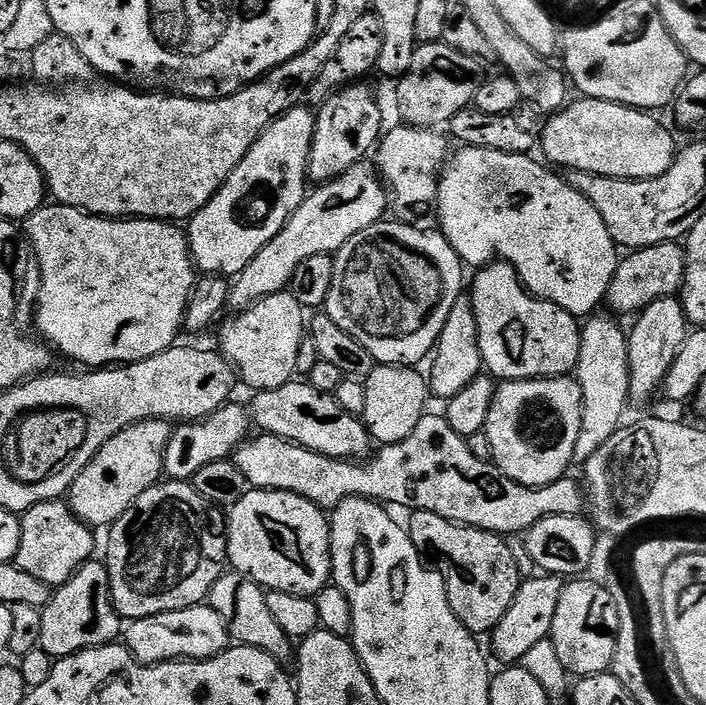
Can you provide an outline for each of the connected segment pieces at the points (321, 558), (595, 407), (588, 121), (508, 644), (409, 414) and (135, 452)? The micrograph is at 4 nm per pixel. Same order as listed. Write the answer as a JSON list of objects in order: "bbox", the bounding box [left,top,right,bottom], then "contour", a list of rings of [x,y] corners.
[{"bbox":[227,490,332,597],"contour":[[[250,490],[242,502],[227,513],[228,558],[231,567],[240,575],[248,577],[268,592],[298,594],[315,597],[329,587],[332,580],[332,555],[330,554],[329,517],[325,509],[293,492],[265,492]]]},{"bbox":[572,315,630,466],"contour":[[[593,315],[583,321],[580,329],[580,353],[574,373],[582,390],[582,426],[578,430],[578,442],[574,446],[572,458],[580,466],[586,463],[590,454],[594,454],[594,450],[602,450],[602,446],[606,446],[606,442],[610,442],[610,438],[614,438],[614,434],[620,431],[625,423],[624,411],[630,405],[626,332],[614,321],[600,315]]]},{"bbox":[538,98,678,180],"contour":[[[576,98],[565,104],[559,112],[553,112],[545,119],[548,121],[544,124],[544,133],[539,133],[538,144],[541,149],[544,147],[543,159],[557,169],[564,168],[560,170],[588,172],[591,176],[619,180],[658,178],[666,174],[666,170],[670,170],[670,166],[676,161],[678,143],[676,144],[675,138],[672,137],[671,130],[666,125],[659,124],[652,116],[655,115],[651,111],[628,108],[625,104]]]},{"bbox":[490,574,565,666],"contour":[[[535,574],[529,578],[521,579],[520,593],[514,598],[510,610],[498,622],[498,626],[492,629],[490,639],[492,648],[496,651],[496,656],[508,666],[515,665],[517,662],[524,662],[524,659],[539,646],[540,643],[547,641],[552,635],[554,626],[554,614],[558,610],[558,598],[562,598],[562,590],[565,581],[559,576],[547,574]]]},{"bbox":[362,364,430,445],"contour":[[[376,364],[369,376],[363,377],[366,406],[362,417],[369,436],[377,445],[397,444],[410,434],[414,434],[414,426],[422,422],[429,411],[430,389],[423,371],[412,366],[398,364]]]},{"bbox":[66,420,173,530],"contour":[[[143,420],[141,424],[131,424],[126,430],[114,434],[98,454],[74,478],[66,493],[66,503],[81,522],[93,530],[107,529],[115,524],[132,503],[146,490],[161,483],[164,476],[164,455],[170,442],[173,425],[166,420]]]}]

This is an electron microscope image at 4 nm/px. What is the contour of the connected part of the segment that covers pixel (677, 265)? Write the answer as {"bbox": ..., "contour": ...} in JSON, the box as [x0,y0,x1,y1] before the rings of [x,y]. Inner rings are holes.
{"bbox":[606,240,686,317],"contour":[[[671,240],[658,242],[658,246],[646,246],[627,253],[628,256],[619,261],[614,270],[614,278],[610,282],[610,290],[606,297],[607,307],[622,315],[631,317],[638,314],[650,302],[658,302],[667,296],[679,297],[684,286],[686,274],[685,245]]]}

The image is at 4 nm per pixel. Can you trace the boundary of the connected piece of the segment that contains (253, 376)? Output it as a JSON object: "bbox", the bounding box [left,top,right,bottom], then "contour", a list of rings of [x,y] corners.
{"bbox":[219,290,306,393],"contour":[[[285,290],[278,294],[270,294],[270,298],[262,298],[257,304],[251,304],[249,308],[237,311],[233,320],[223,321],[224,329],[220,332],[219,351],[224,355],[233,368],[236,375],[253,393],[266,390],[278,390],[278,386],[286,386],[293,383],[298,366],[298,346],[306,338],[306,310],[294,298],[291,291]]]}

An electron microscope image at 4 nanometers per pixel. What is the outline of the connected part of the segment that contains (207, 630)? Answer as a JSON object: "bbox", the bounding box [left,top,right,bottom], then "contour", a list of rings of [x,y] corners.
{"bbox":[122,603,230,666],"contour":[[[207,603],[131,621],[123,633],[122,640],[139,664],[149,666],[169,664],[172,660],[209,660],[230,647],[228,621]]]}

